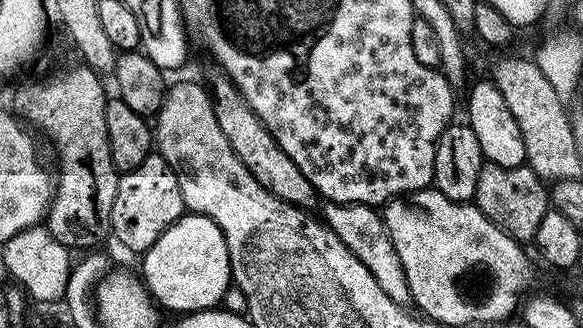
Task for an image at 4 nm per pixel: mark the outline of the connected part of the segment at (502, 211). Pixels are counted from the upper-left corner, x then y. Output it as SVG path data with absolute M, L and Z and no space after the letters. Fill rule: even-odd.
M484 162L481 174L477 177L477 193L474 206L493 225L497 225L510 239L520 245L534 244L541 217L549 209L549 187L533 169L526 165L506 167Z

